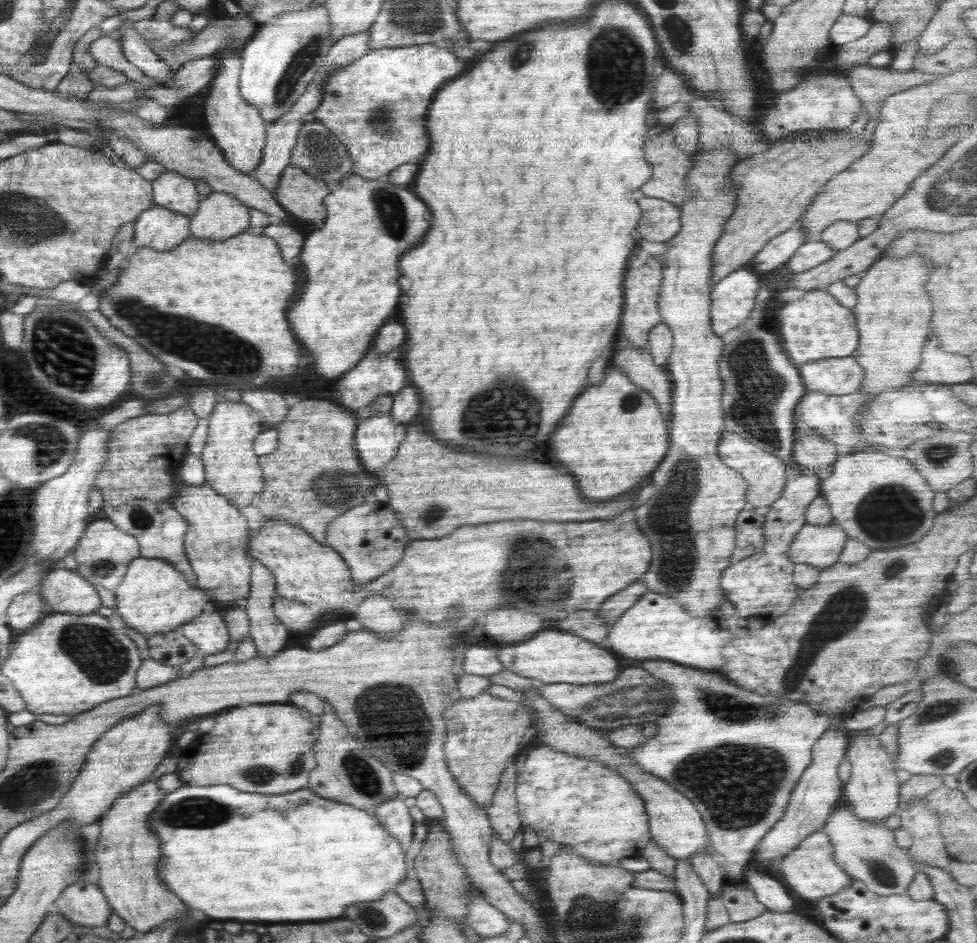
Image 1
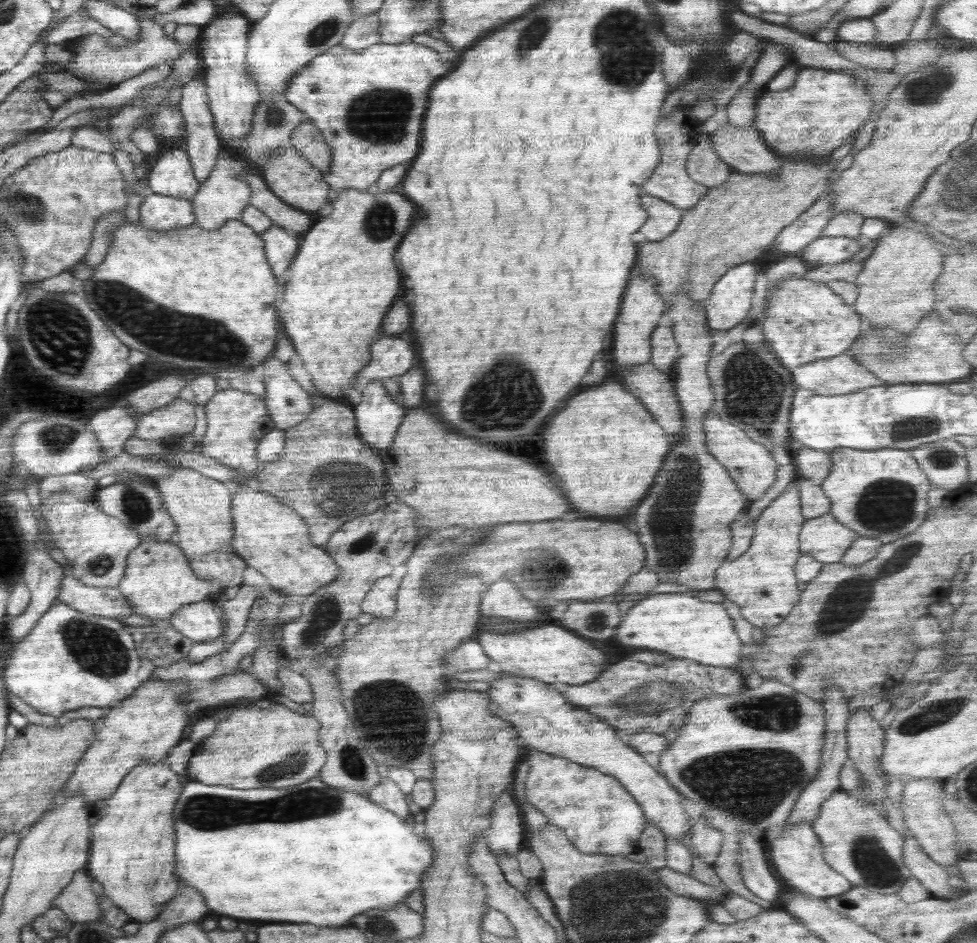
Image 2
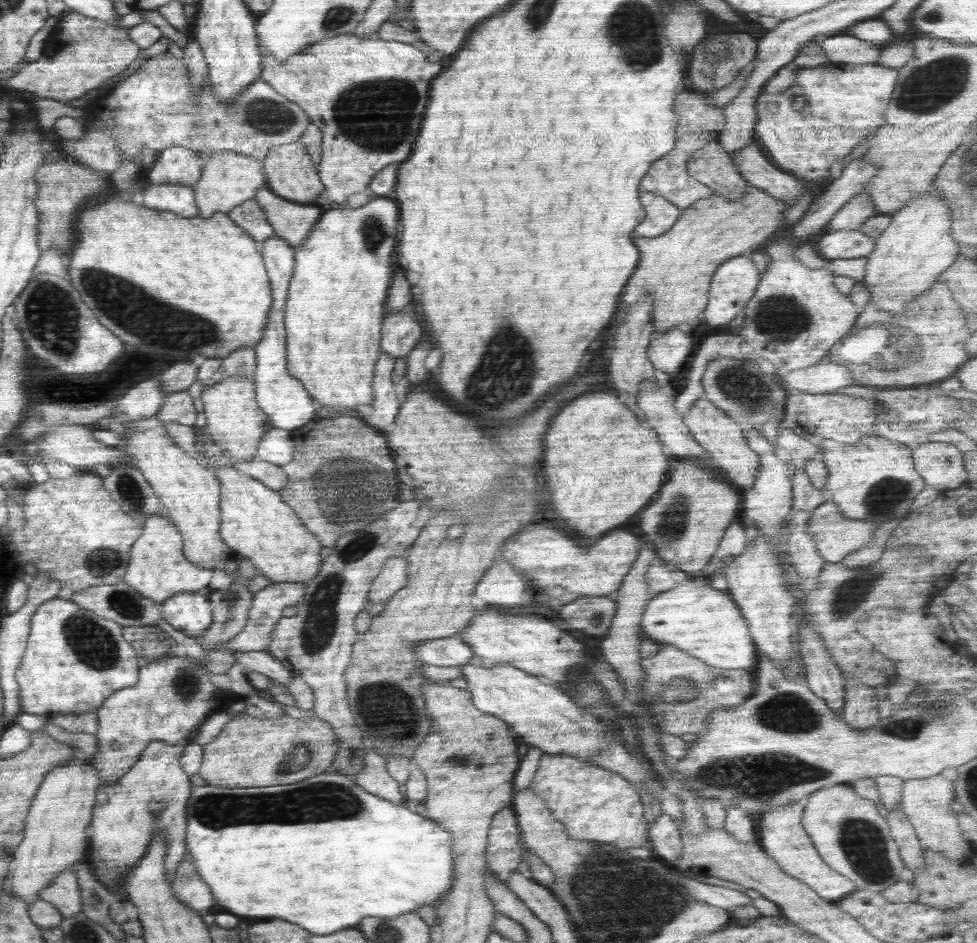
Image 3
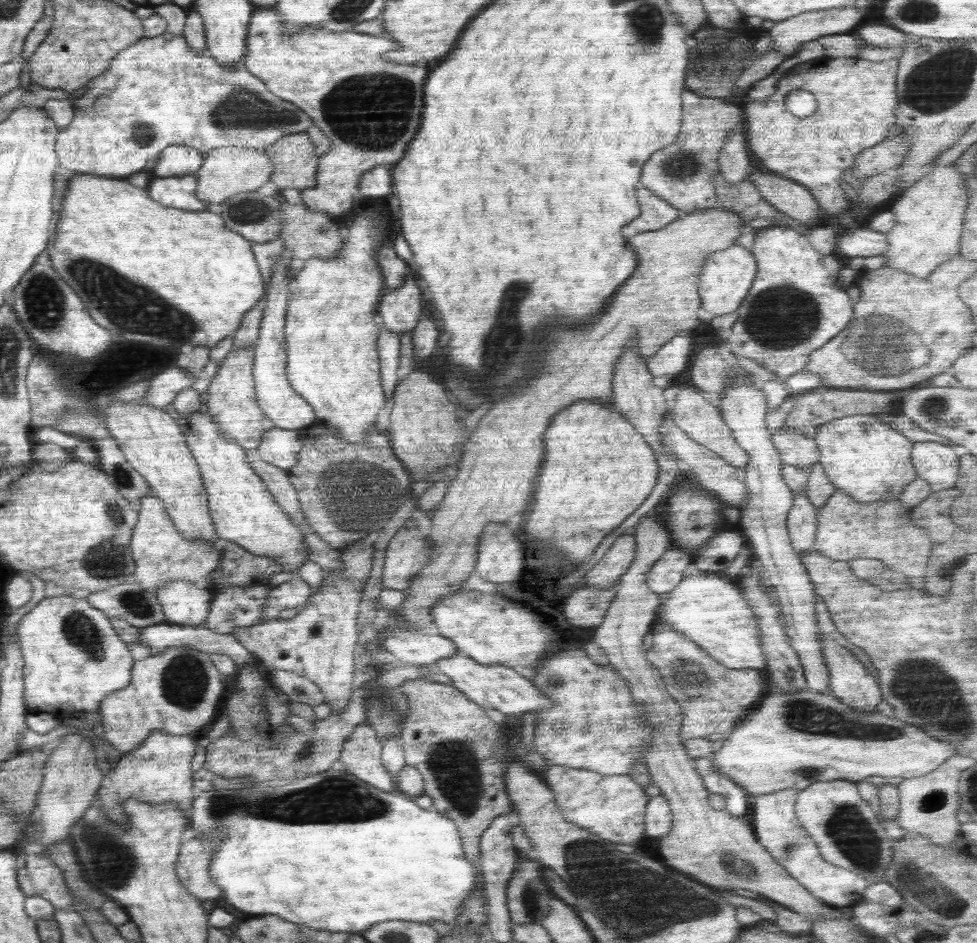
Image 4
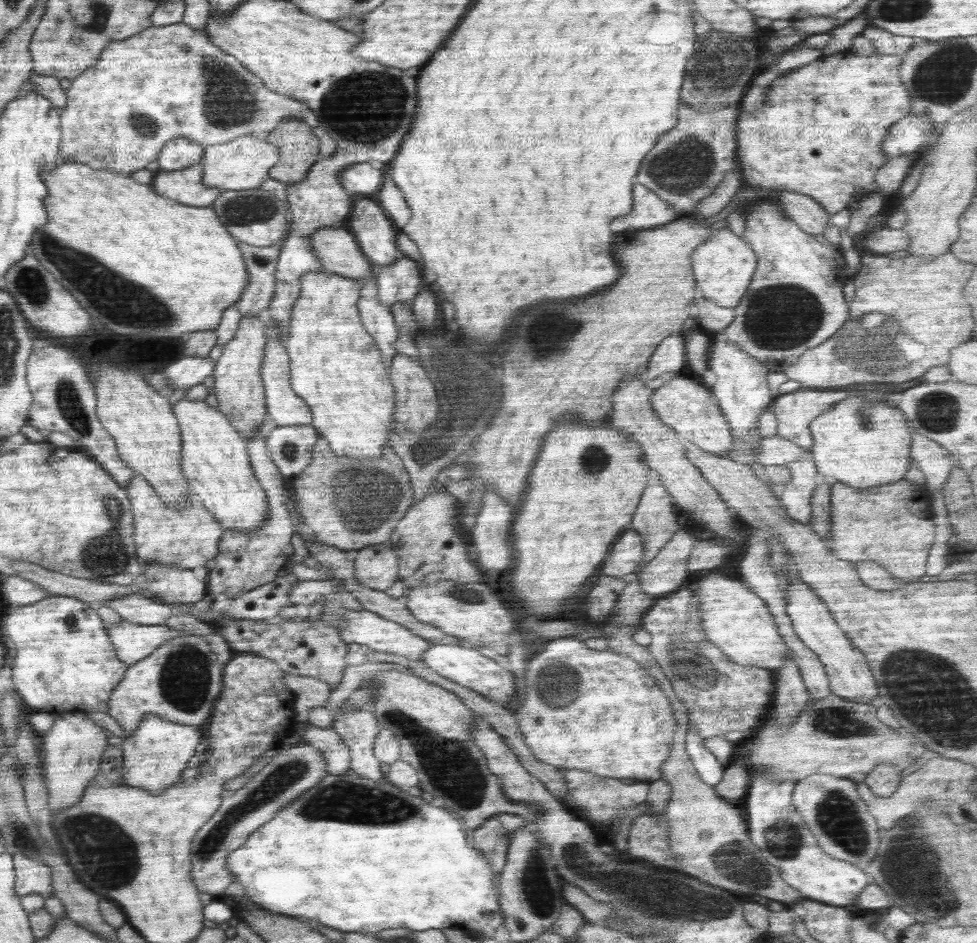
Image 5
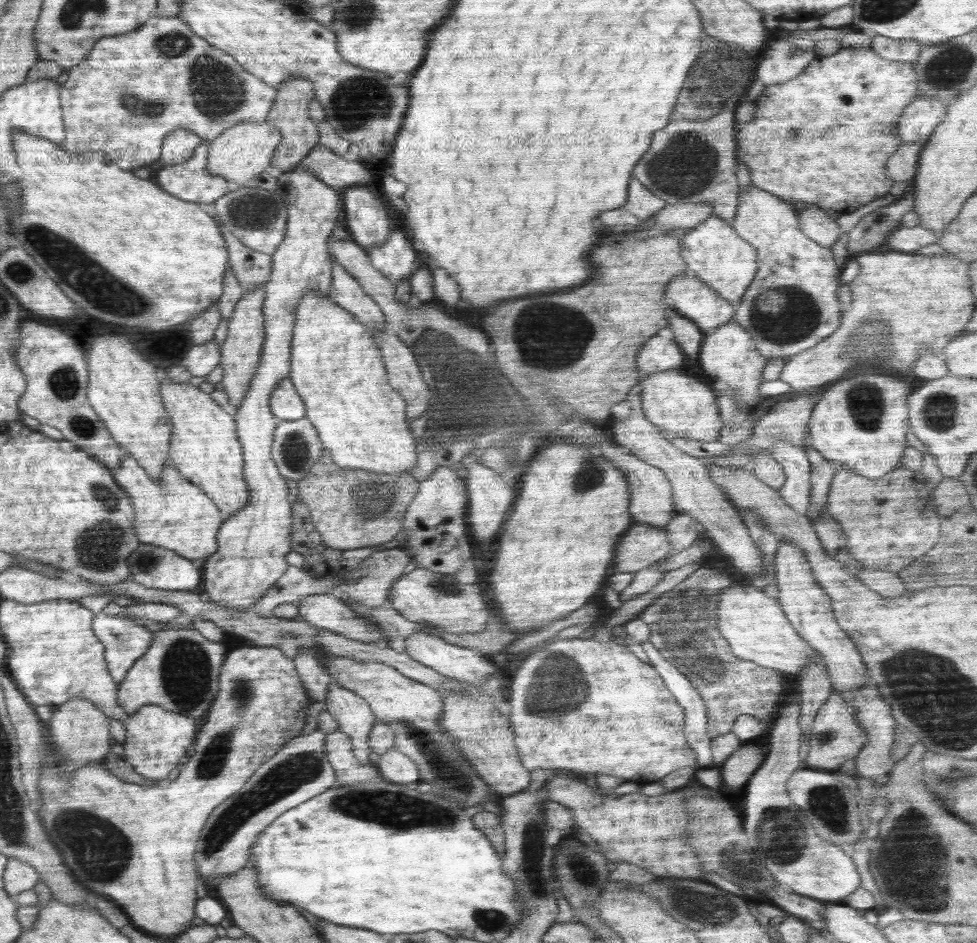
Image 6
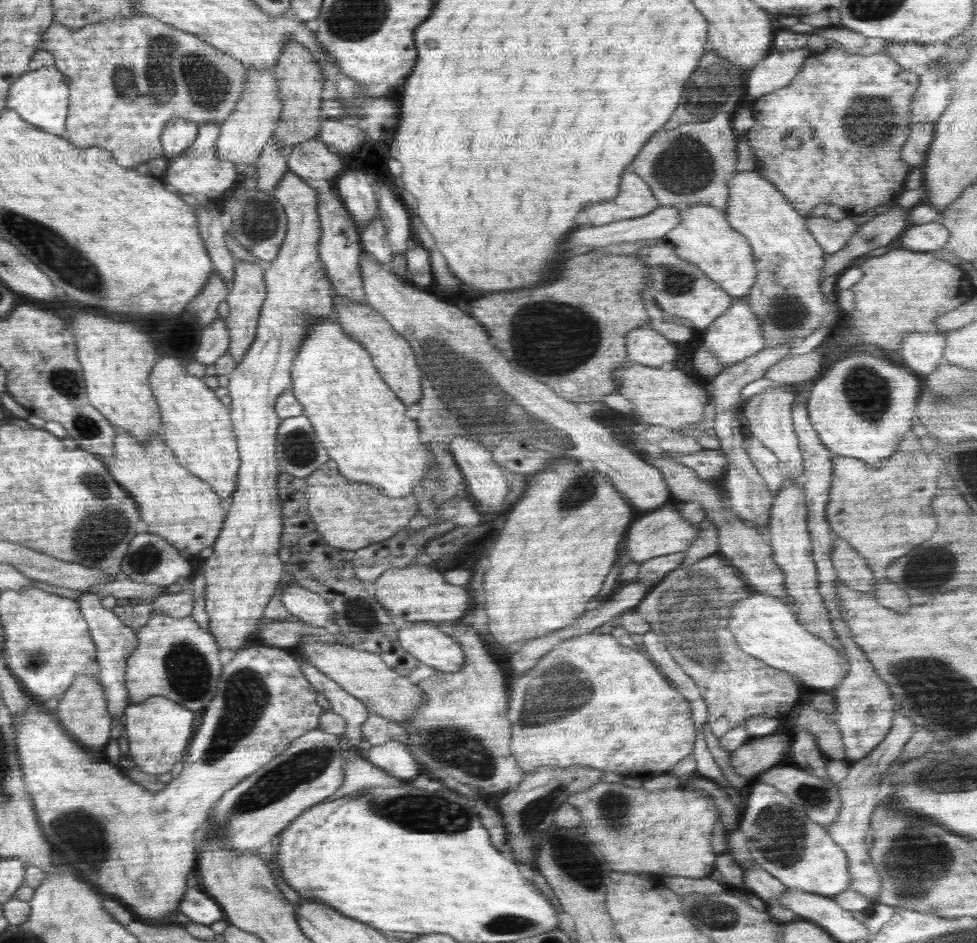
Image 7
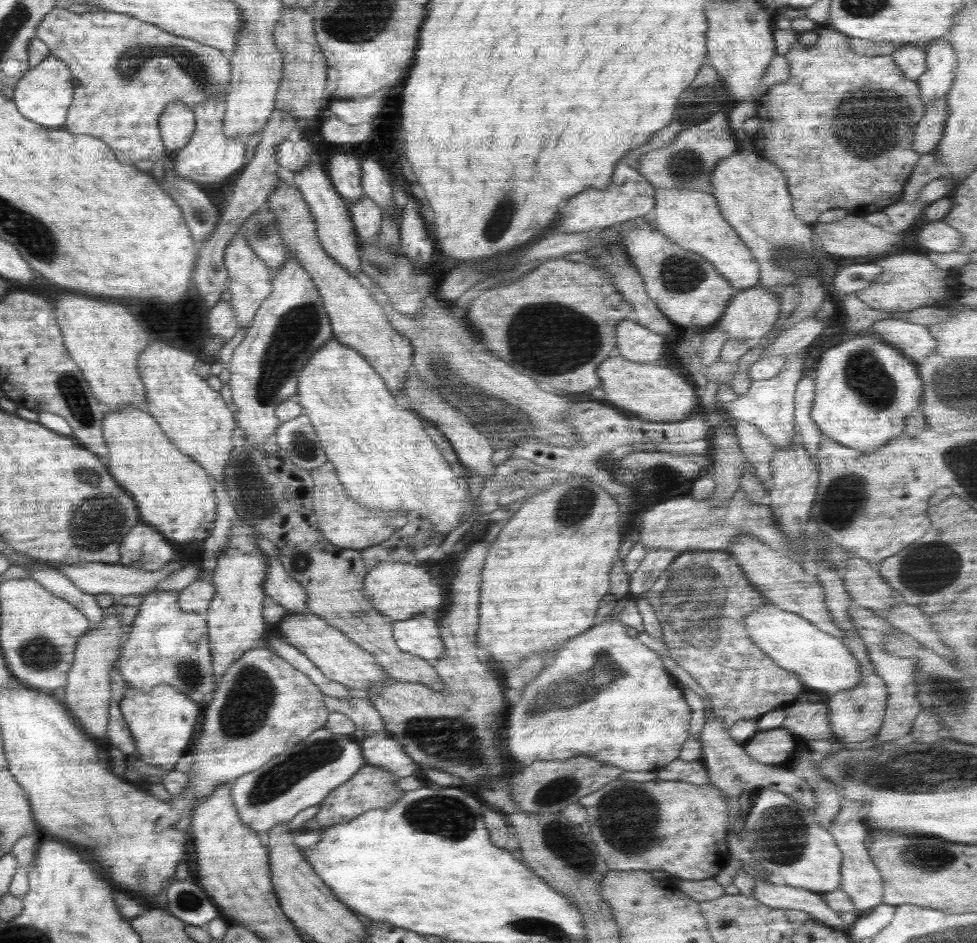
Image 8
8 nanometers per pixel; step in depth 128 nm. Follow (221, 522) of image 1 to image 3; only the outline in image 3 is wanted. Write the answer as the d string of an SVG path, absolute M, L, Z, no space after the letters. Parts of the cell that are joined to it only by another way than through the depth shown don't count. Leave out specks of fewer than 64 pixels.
M158 416L126 424L126 428L120 430L127 443L124 451L130 453L131 463L145 476L166 507L171 522L181 534L186 560L200 568L224 570L226 574L235 575L238 560L242 560L242 556L231 549L220 536L221 489L218 477L198 464L198 460L190 452L174 444L164 424L158 420Z

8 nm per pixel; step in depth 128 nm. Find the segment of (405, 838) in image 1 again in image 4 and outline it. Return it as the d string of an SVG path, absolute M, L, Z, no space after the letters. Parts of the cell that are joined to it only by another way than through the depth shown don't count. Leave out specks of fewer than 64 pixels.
M366 722L348 736L344 745L339 761L344 763L348 773L378 790L396 789L392 773L382 763L382 742Z

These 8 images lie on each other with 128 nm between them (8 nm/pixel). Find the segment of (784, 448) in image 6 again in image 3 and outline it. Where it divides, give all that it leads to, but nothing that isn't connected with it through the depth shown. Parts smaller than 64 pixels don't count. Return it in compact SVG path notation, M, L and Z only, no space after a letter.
M796 510L790 515L790 536L786 540L788 562L794 566L800 578L816 578L826 561L818 552L816 544L808 533L811 512Z

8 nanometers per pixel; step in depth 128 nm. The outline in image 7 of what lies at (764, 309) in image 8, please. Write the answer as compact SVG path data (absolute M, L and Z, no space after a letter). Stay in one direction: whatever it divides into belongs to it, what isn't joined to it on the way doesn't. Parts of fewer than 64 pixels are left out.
M744 297L734 299L730 308L723 312L722 316L713 320L699 344L702 348L708 350L714 358L718 358L718 362L722 364L722 370L728 368L728 366L741 364L746 358L758 354L760 350L765 348L762 328L760 328L760 318L756 314L752 314L752 310L748 306L748 300L745 300Z

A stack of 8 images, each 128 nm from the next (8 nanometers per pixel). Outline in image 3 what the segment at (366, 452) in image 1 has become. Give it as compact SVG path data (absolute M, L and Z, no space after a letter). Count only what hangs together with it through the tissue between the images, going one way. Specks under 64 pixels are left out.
M384 352L379 354L372 379L374 390L374 399L370 403L372 413L358 416L367 426L376 428L382 434L386 428L394 424L396 414L400 410L401 401L397 396L394 384L392 384L392 371L395 362L394 356L384 354Z

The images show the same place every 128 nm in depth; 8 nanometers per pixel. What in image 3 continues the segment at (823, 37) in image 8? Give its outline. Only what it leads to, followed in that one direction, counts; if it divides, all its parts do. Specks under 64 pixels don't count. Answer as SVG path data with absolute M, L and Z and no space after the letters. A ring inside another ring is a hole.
M824 64L799 70L797 76L796 82L780 94L762 92L756 98L754 139L762 144L771 162L783 171L794 174L799 179L828 185L833 180L830 176L832 163L846 160L846 155L854 150L856 144L865 138L872 140L878 127L884 123L884 115L897 83L898 68L886 68L880 64ZM794 98L802 98L808 107L802 111L792 108Z

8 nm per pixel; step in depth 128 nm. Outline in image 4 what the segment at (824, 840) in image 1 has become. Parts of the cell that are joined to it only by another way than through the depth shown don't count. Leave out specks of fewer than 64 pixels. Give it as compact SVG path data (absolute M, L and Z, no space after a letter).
M790 788L790 790L780 790L774 794L760 796L760 798L752 798L750 803L754 817L752 828L757 841L812 895L822 899L824 903L847 910L863 898L868 882L856 876L854 872L830 864L822 858L814 839L799 824L795 812L796 796L798 796L798 790Z

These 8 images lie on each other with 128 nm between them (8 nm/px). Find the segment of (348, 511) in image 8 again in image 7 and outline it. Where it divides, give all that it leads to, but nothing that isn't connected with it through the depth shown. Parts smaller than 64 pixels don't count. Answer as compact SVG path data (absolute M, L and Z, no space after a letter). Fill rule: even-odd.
M328 459L306 477L308 509L321 541L337 549L357 551L392 538L418 514L418 492L400 498L382 496L379 488L352 482L336 472L336 467L334 460ZM362 488L368 492L362 492Z

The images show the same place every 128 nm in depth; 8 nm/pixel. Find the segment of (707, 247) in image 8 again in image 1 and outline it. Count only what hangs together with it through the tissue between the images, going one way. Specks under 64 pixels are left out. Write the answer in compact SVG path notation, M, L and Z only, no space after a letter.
M745 266L713 285L710 318L714 333L724 336L750 316L761 280L759 274Z

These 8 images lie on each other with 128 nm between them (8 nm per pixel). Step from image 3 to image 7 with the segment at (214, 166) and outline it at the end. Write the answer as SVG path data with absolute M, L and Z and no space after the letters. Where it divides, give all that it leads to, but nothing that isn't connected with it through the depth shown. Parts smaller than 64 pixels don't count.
M246 68L244 85L246 90L242 92L238 104L234 106L234 112L226 116L226 120L220 124L220 136L216 141L216 156L220 160L232 162L238 173L246 166L255 166L264 146L276 131L282 108L282 104L279 103L278 80L272 68L268 70Z

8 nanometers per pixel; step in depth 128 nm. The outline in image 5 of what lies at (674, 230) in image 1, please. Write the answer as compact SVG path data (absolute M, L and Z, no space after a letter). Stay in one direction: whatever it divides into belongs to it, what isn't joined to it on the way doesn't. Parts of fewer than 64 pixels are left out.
M644 185L633 186L633 208L629 214L612 220L612 233L623 233L629 230L644 231L660 227L681 217L679 209L673 208L665 200L654 194Z

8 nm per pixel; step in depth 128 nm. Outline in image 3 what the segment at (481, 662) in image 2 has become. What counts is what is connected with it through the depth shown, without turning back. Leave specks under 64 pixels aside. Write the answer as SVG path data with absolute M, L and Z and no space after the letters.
M458 633L448 638L424 640L422 644L414 646L414 655L426 665L458 667L470 664L474 651Z

